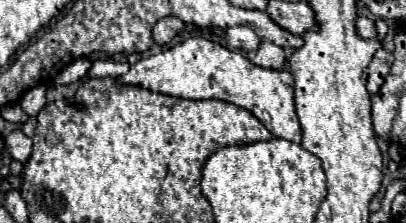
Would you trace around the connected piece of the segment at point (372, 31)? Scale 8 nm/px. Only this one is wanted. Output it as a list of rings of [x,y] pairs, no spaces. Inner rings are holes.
[[[358,16],[358,18],[356,18],[356,32],[358,32],[358,36],[364,38],[364,40],[376,38],[376,34],[378,34],[374,20],[370,20],[370,18],[366,18],[366,16]]]

